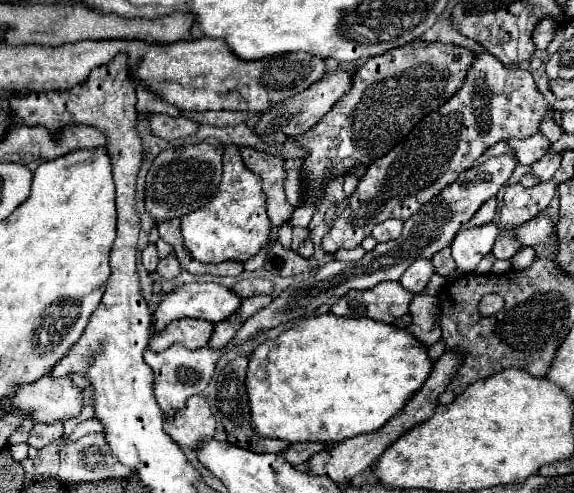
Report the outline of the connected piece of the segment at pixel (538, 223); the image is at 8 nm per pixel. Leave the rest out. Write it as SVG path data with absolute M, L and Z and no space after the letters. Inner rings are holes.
M540 212L540 216L534 216L532 220L516 226L510 230L514 240L518 242L518 250L528 246L556 246L558 232L556 232L556 220L552 220L546 212Z

